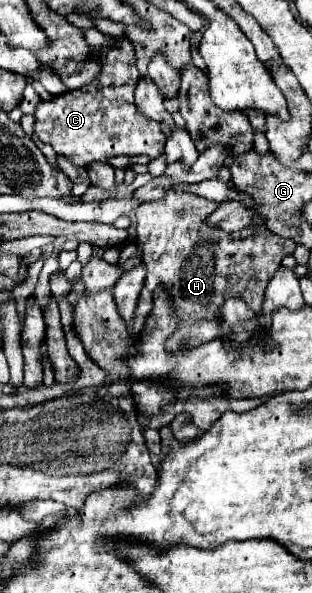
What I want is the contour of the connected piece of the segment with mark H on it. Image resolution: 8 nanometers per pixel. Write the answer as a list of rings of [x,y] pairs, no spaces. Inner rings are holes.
[[[168,191],[158,201],[142,203],[136,209],[138,235],[136,241],[142,249],[142,265],[146,267],[144,287],[136,305],[132,333],[138,335],[152,311],[154,295],[164,291],[176,303],[176,313],[182,317],[180,333],[184,343],[198,345],[208,339],[218,339],[224,335],[220,329],[220,317],[216,311],[224,303],[226,295],[240,295],[256,315],[262,311],[264,289],[268,279],[272,279],[284,255],[294,253],[294,243],[282,239],[264,227],[252,233],[244,241],[234,241],[232,245],[202,245],[202,221],[218,207],[214,201],[206,201],[196,195],[182,195]]]

